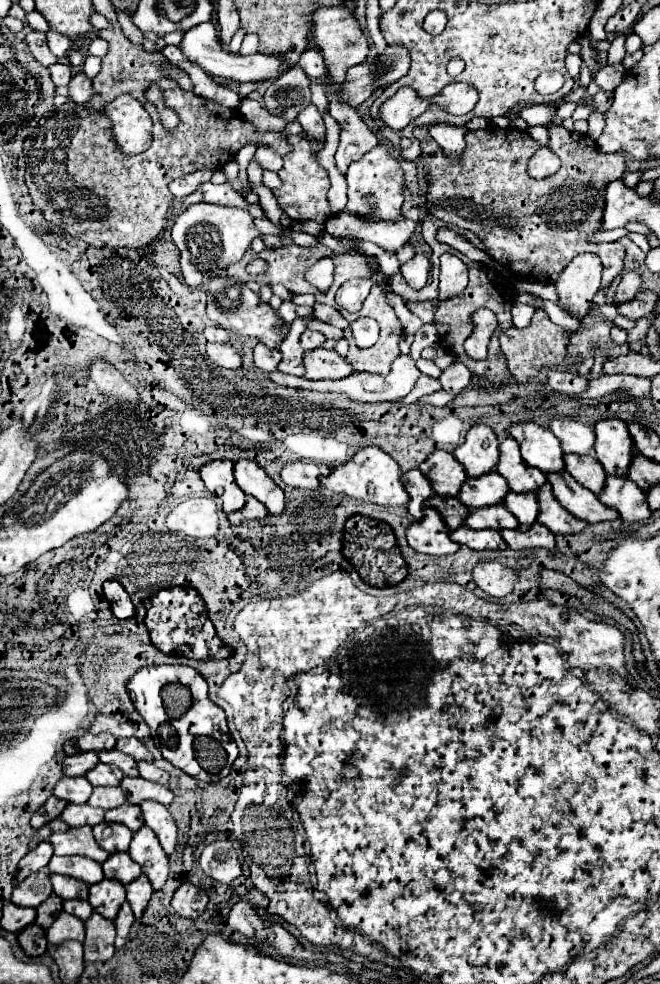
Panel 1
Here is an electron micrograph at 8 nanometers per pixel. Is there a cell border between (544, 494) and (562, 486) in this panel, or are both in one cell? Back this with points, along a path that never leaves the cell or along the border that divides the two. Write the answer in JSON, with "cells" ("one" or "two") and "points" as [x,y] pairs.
{"cells":"two","points":[[547,482],[551,484],[553,495],[559,501],[559,505],[588,524]]}

